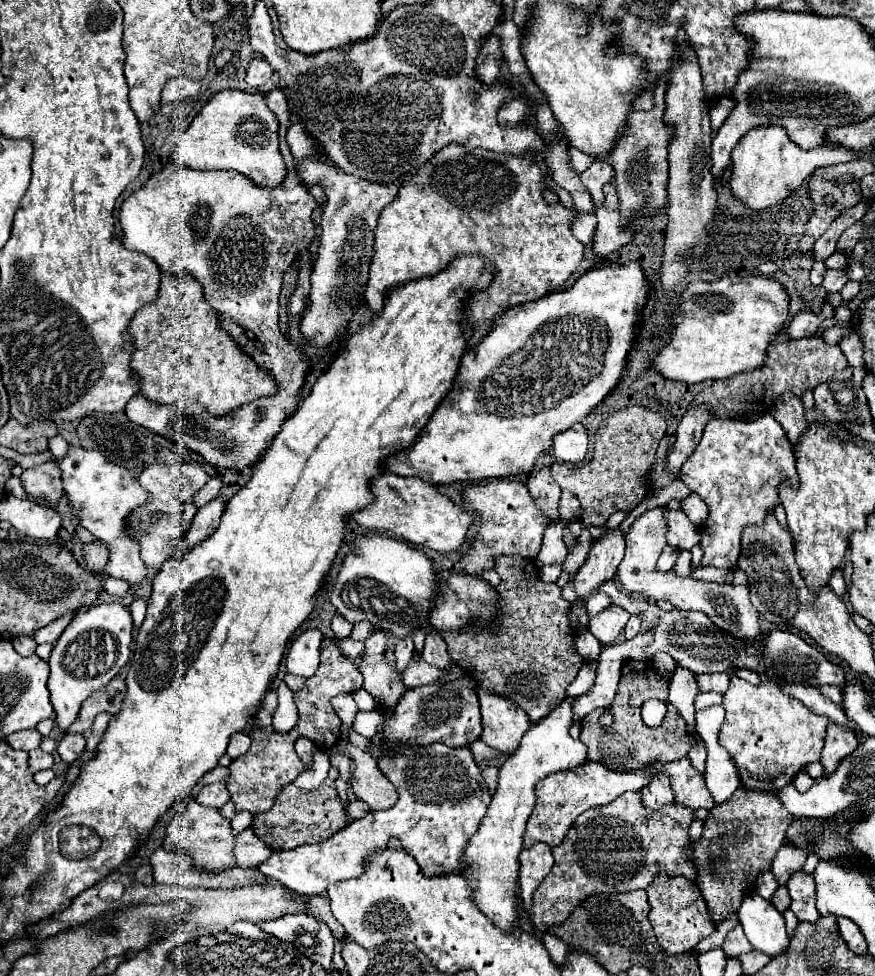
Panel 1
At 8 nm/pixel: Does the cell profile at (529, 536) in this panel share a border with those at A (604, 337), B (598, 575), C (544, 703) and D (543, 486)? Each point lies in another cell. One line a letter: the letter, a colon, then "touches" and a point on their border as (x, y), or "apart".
A: touches (491, 479)
B: apart
C: touches (510, 554)
D: touches (535, 504)

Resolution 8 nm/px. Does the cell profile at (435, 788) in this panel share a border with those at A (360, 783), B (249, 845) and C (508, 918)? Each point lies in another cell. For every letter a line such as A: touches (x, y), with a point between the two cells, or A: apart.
A: touches (388, 780)
B: touches (266, 859)
C: touches (475, 834)

